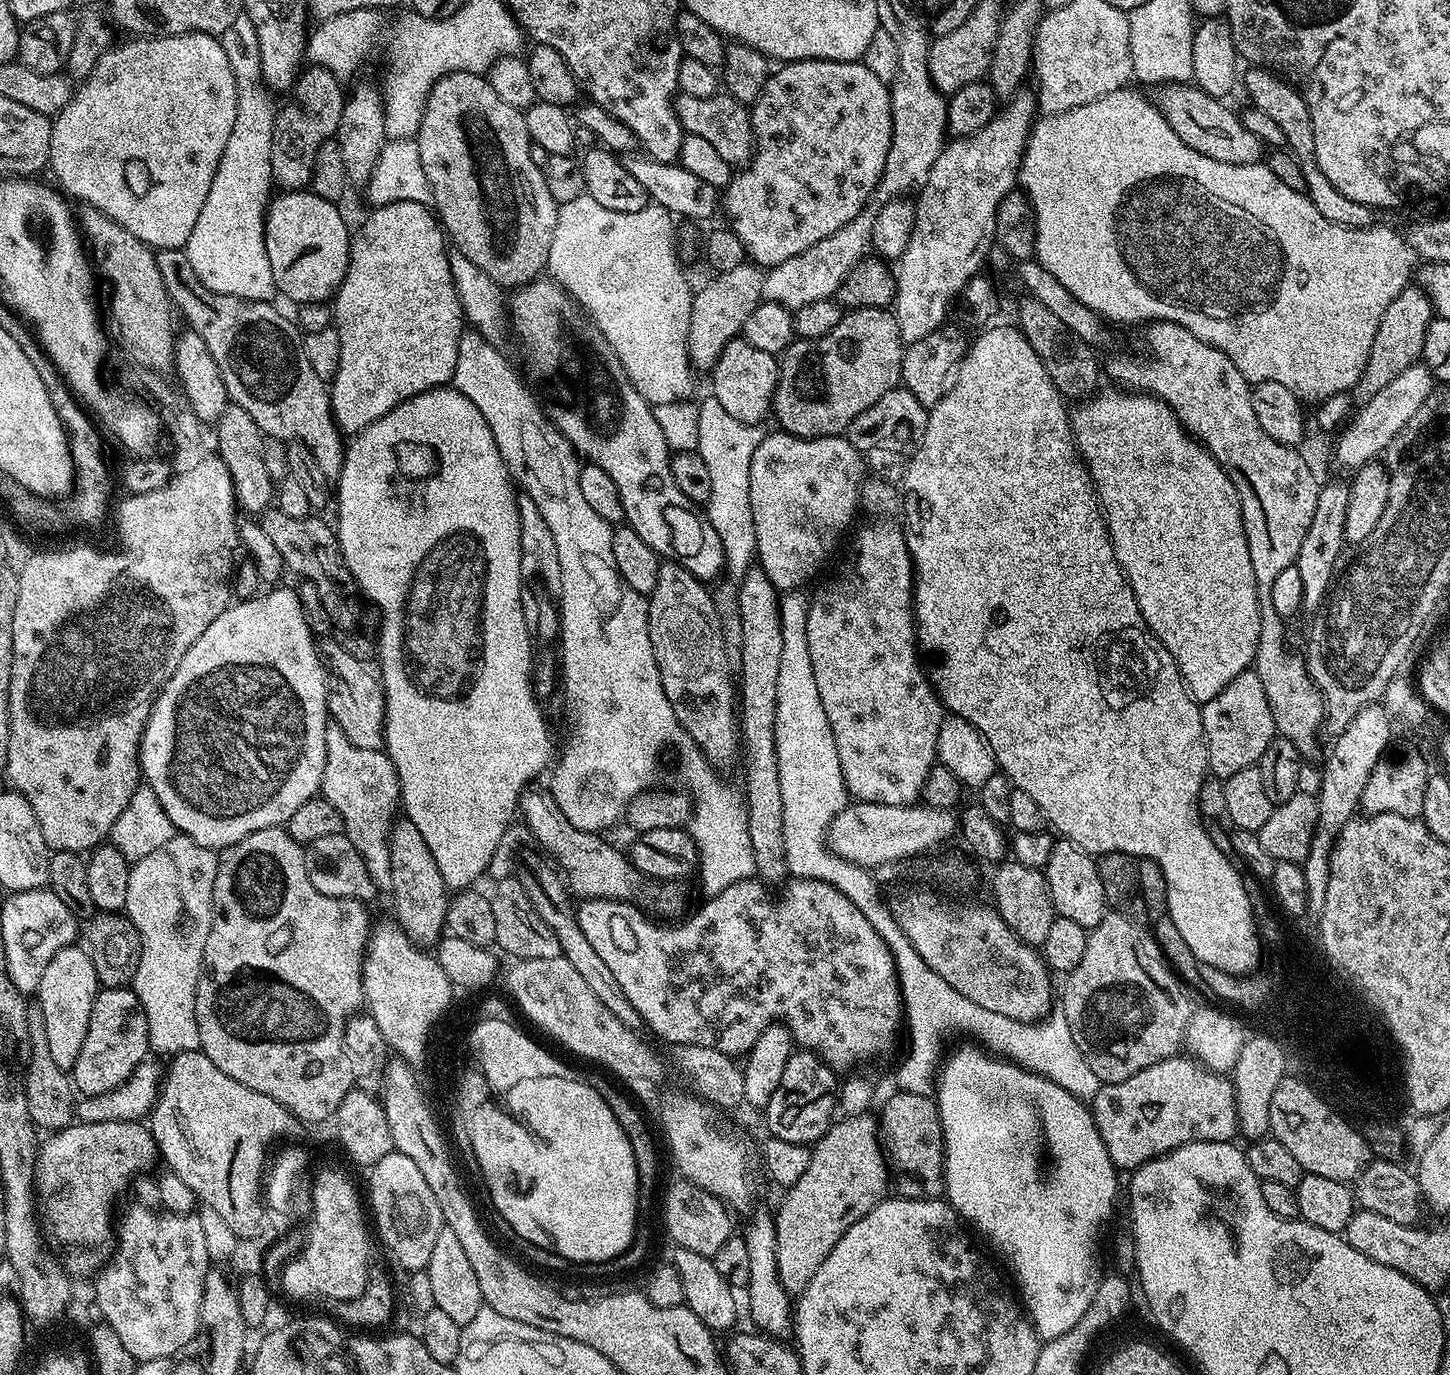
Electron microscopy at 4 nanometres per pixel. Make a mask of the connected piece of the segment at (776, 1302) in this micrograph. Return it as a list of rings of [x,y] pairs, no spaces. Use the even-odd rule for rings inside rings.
[[[751,1213],[752,1221],[748,1229],[742,1232],[746,1246],[750,1249],[750,1282],[746,1289],[748,1295],[748,1312],[757,1329],[763,1335],[773,1338],[784,1338],[794,1328],[794,1304],[788,1292],[778,1278],[778,1262],[776,1261],[776,1221],[773,1213]]]

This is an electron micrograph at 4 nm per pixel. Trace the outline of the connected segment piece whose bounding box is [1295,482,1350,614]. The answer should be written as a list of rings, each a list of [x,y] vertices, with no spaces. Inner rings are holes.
[[[1325,483],[1318,494],[1318,506],[1314,506],[1314,518],[1310,518],[1310,530],[1306,530],[1306,538],[1302,538],[1302,546],[1298,549],[1295,565],[1302,577],[1303,611],[1315,613],[1324,603],[1324,595],[1332,584],[1332,576],[1336,573],[1336,565],[1342,559],[1346,548],[1344,538],[1346,528],[1346,506],[1349,504],[1348,484]]]

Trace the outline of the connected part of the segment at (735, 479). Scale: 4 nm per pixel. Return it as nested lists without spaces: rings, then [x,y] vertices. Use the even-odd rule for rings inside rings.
[[[710,394],[705,395],[705,400],[700,400],[698,405],[698,434],[700,437],[697,449],[700,457],[706,462],[706,467],[710,470],[710,498],[706,505],[706,515],[714,526],[714,530],[718,530],[718,538],[722,538],[727,567],[744,570],[753,563],[756,556],[754,514],[750,514],[750,458],[754,458],[754,450],[758,442],[762,442],[766,432],[760,424],[738,422],[738,418],[732,417]]]

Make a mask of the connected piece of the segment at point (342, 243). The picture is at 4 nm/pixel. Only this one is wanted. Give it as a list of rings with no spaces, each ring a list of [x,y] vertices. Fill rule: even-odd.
[[[284,190],[279,195],[269,203],[264,217],[266,258],[270,258],[270,274],[274,274],[277,293],[281,297],[284,295],[286,299],[293,300],[293,305],[296,306],[310,302],[322,304],[331,301],[348,273],[350,228],[348,232],[348,224],[335,203],[319,197],[311,190],[298,192]]]

